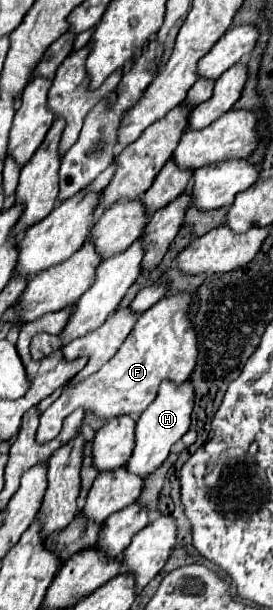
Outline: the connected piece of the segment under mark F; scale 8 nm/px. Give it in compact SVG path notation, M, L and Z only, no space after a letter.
M172 295L162 297L162 301L144 311L138 317L130 337L126 337L126 343L120 345L118 353L110 361L106 361L100 371L90 375L76 387L66 389L40 415L36 443L44 445L52 441L60 433L62 421L74 409L90 411L104 421L110 421L112 417L120 415L130 415L132 419L138 419L140 413L156 399L162 381L172 381L174 385L186 383L194 371L198 355L196 333L192 329L190 319L186 317L186 307L190 307L190 295Z

